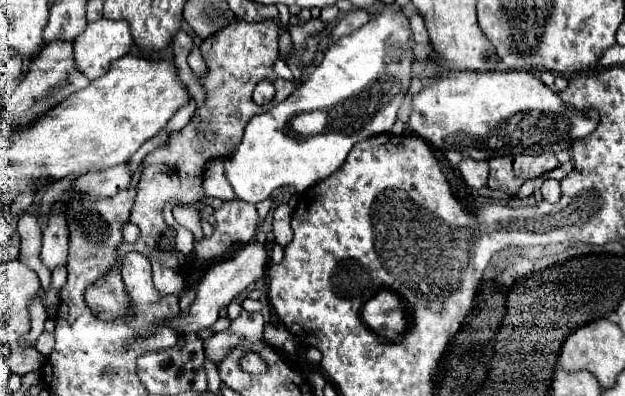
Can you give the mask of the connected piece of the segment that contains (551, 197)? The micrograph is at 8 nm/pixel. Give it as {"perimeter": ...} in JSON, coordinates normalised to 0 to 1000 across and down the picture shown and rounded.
{"perimeter":[[[874,452],[874,457],[867,462],[864,482],[867,482],[867,497],[870,497],[874,508],[890,513],[890,508],[896,503],[896,457],[890,457],[890,452]]]}

